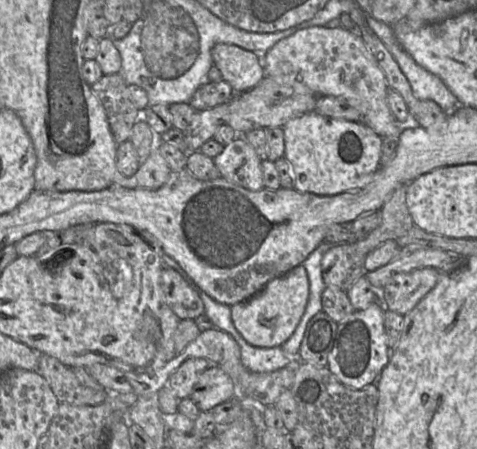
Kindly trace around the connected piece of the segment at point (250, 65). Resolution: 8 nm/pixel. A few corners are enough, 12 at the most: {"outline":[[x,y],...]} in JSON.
{"outline":[[232,44],[211,49],[235,94],[265,77],[262,55]]}

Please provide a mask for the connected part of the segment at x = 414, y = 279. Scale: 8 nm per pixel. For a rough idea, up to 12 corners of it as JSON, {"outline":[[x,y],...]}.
{"outline":[[430,267],[394,276],[386,308],[404,316],[435,287]]}

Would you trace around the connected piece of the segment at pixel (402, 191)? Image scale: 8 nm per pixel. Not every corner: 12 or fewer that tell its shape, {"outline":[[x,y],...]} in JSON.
{"outline":[[406,185],[380,209],[381,223],[356,247],[367,255],[406,235],[414,223]]}

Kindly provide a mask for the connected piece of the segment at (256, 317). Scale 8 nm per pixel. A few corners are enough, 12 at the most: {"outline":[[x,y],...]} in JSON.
{"outline":[[298,265],[231,306],[255,347],[281,346],[309,298]]}

